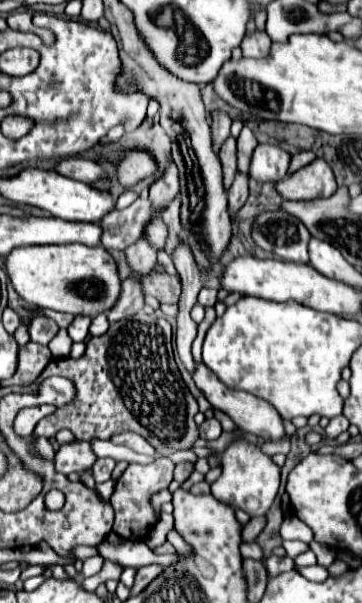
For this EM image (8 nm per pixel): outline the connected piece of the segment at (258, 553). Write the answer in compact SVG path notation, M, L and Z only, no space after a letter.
M242 543L240 553L244 559L260 559L262 557L262 549L256 543Z

